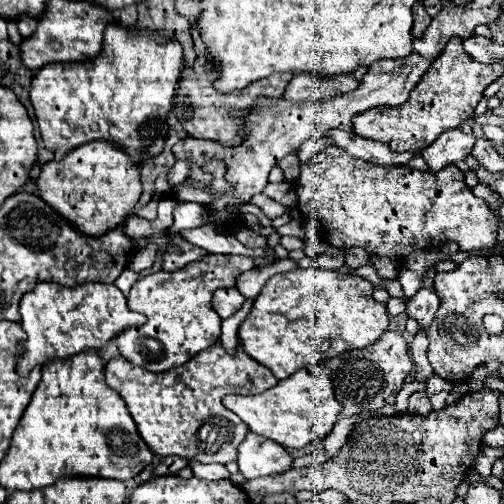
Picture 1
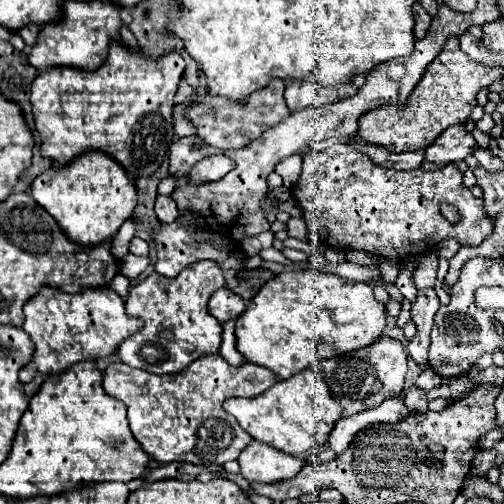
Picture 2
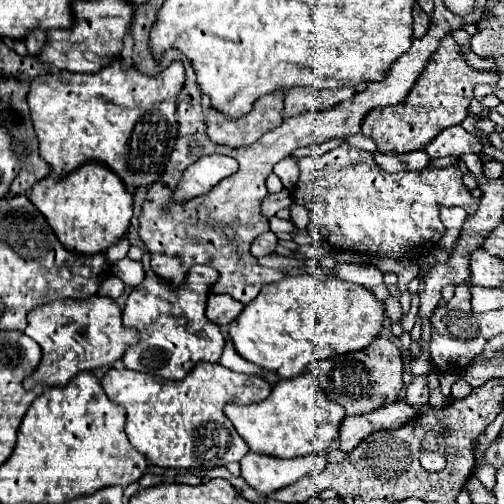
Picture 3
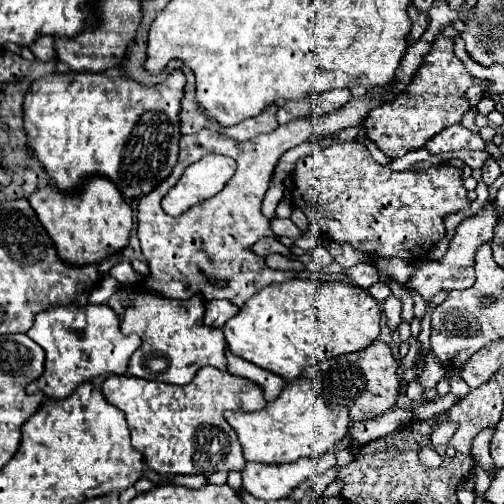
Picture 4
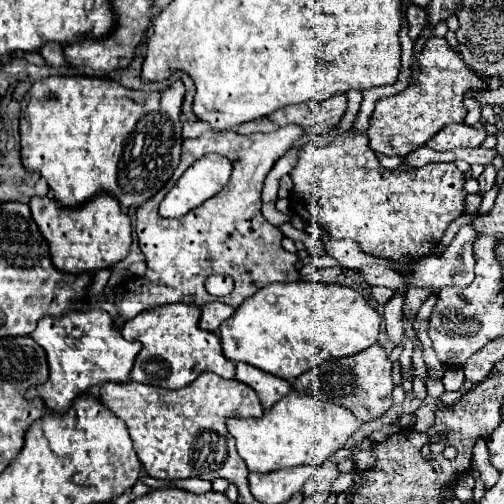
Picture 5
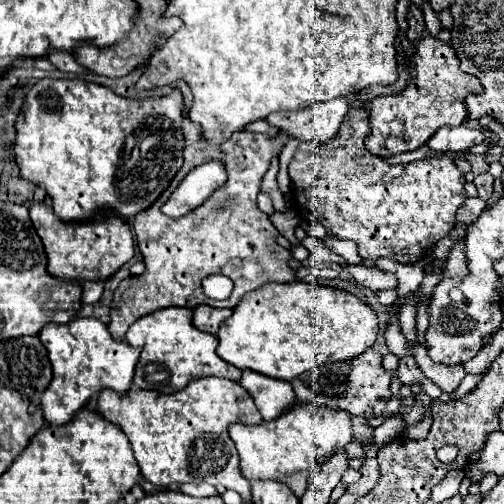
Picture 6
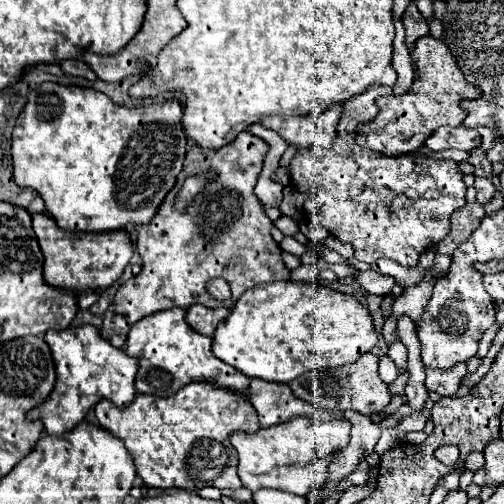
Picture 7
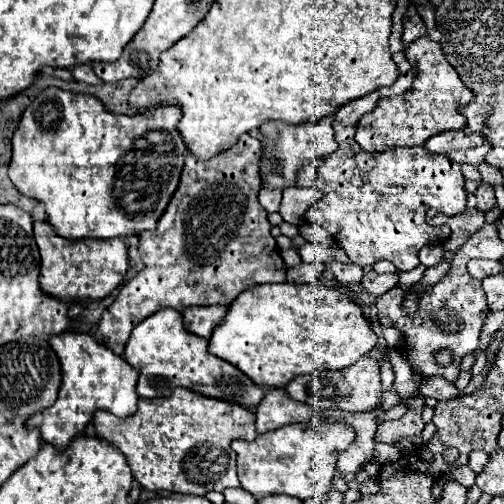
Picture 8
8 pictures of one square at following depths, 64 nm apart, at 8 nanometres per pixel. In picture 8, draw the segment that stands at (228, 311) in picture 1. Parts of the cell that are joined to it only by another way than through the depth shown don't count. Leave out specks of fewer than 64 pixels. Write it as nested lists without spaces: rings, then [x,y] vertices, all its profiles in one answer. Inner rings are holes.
[[[192,306],[182,312],[184,326],[188,332],[196,336],[210,338],[214,326],[222,322],[226,312],[228,312],[226,306]]]

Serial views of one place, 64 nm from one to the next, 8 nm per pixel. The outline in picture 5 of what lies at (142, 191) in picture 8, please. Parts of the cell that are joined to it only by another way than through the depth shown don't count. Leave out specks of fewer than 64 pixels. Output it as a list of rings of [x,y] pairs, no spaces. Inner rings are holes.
[[[50,76],[36,80],[24,98],[20,118],[22,164],[30,172],[38,170],[48,180],[48,186],[62,206],[84,204],[84,200],[90,200],[100,190],[108,190],[124,210],[132,206],[138,208],[168,182],[180,162],[182,100],[182,80],[176,80],[168,90],[158,92],[132,90],[116,80],[88,76]]]

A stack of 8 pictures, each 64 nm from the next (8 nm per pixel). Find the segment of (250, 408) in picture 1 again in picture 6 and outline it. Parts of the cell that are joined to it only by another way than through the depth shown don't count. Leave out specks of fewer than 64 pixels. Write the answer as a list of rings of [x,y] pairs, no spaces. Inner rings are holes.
[[[296,402],[292,404],[286,412],[282,412],[282,416],[268,420],[268,422],[260,422],[260,424],[230,424],[228,428],[230,438],[236,444],[236,450],[240,454],[240,468],[244,472],[244,476],[248,480],[256,480],[256,478],[278,478],[278,480],[288,480],[292,492],[298,498],[304,498],[304,492],[308,488],[308,480],[312,474],[316,474],[320,470],[322,462],[326,462],[332,454],[336,454],[338,450],[342,450],[350,440],[352,440],[352,414],[344,412],[344,410],[336,410],[336,408],[328,408],[328,406],[314,406],[308,402]],[[304,458],[306,462],[300,462],[302,466],[306,464],[308,468],[294,468],[296,460]]]

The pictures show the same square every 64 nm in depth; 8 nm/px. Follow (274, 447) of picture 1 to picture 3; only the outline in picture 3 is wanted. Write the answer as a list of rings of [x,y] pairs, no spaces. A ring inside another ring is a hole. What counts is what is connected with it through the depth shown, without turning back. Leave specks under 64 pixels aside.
[[[248,452],[240,460],[242,478],[264,496],[296,482],[298,478],[302,478],[312,470],[314,472],[324,470],[326,464],[328,460],[324,454],[302,456],[302,458],[278,458],[278,456]]]

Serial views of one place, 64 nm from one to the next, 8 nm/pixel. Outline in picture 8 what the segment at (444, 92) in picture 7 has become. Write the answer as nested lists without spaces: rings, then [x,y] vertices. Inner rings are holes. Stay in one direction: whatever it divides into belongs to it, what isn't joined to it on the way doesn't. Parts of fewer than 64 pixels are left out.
[[[424,36],[406,48],[406,58],[414,66],[412,88],[402,96],[380,98],[376,110],[362,116],[356,126],[354,140],[368,152],[384,152],[402,146],[424,146],[430,136],[442,130],[462,130],[466,126],[466,118],[460,114],[458,106],[468,104],[474,94],[464,86],[458,72],[450,66],[442,46]]]

